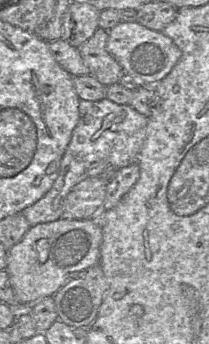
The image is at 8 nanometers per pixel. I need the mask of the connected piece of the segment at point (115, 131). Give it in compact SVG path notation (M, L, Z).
M107 98L98 101L80 99L79 121L61 159L56 180L41 199L21 211L31 227L61 218L67 194L84 177L87 177L86 171L92 163L106 161L117 168L138 163L146 139L147 124L148 118L129 104L117 104Z

